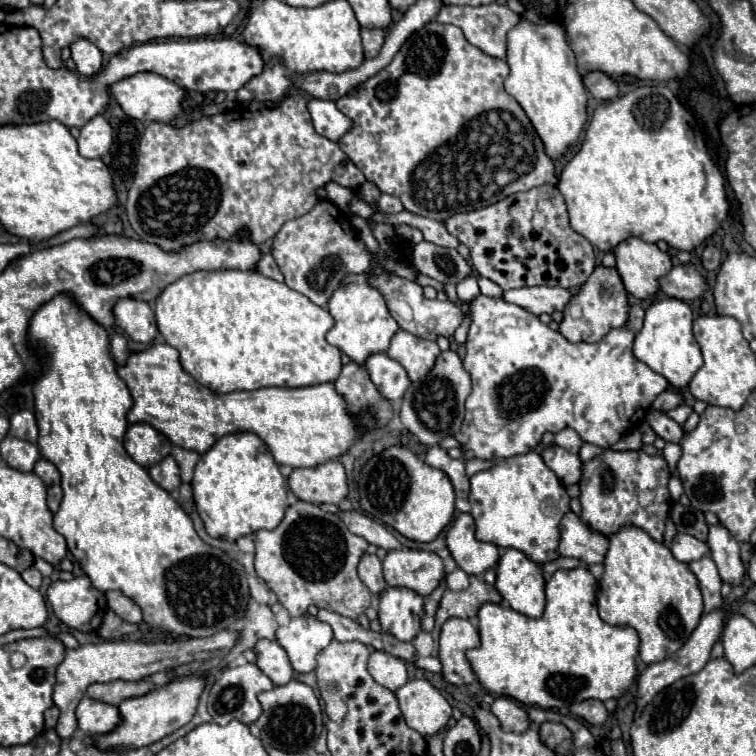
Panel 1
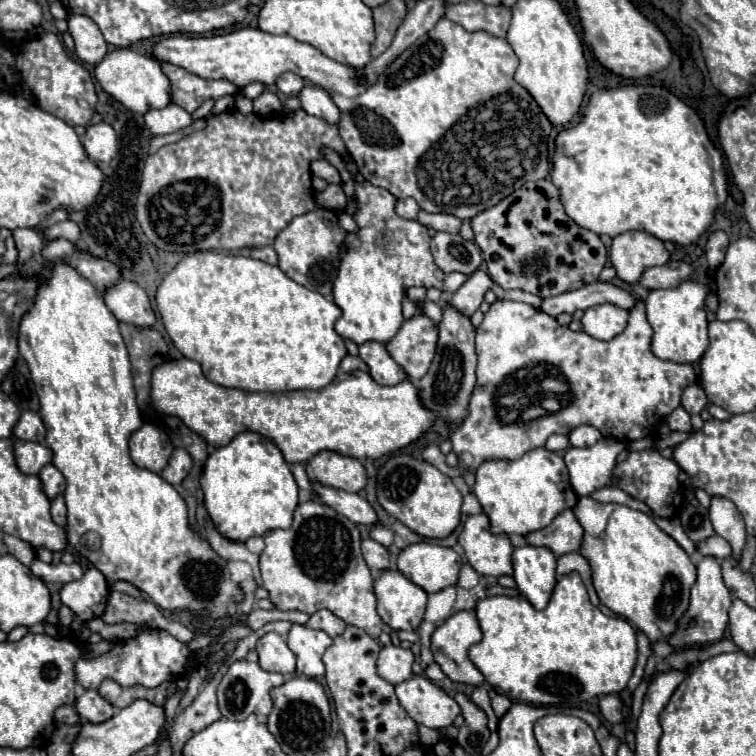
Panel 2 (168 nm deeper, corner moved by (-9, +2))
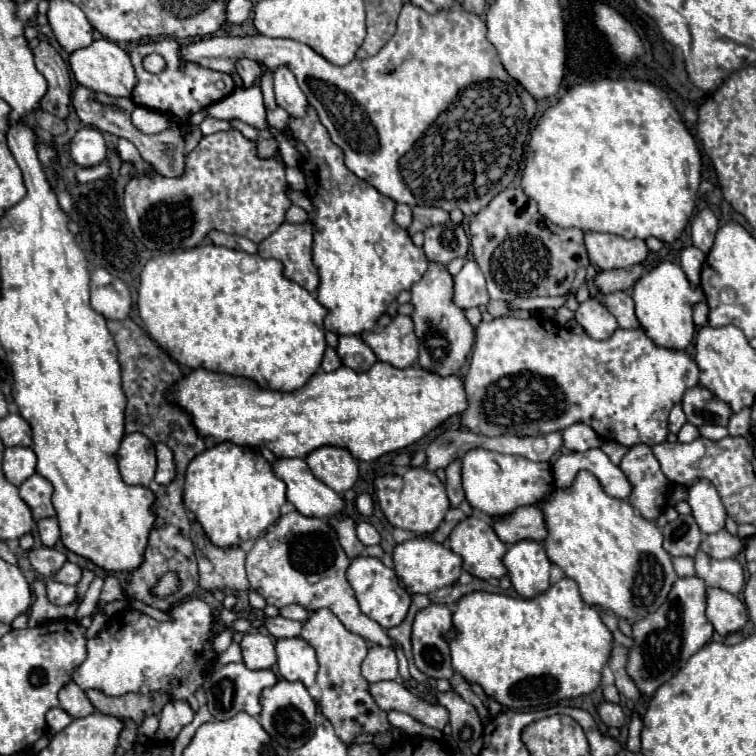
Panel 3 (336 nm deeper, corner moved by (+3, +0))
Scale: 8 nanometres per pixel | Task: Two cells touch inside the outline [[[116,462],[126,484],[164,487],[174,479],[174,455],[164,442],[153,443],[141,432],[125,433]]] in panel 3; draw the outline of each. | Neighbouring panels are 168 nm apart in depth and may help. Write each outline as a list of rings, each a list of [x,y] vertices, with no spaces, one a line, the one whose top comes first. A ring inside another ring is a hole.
[[[141,432],[125,433],[116,451],[116,462],[126,484],[149,487],[157,469],[155,443]]]
[[[164,442],[155,443],[155,455],[157,459],[157,469],[154,484],[161,484],[160,487],[164,487],[172,482],[174,479],[176,463],[174,463],[174,455],[168,445]]]

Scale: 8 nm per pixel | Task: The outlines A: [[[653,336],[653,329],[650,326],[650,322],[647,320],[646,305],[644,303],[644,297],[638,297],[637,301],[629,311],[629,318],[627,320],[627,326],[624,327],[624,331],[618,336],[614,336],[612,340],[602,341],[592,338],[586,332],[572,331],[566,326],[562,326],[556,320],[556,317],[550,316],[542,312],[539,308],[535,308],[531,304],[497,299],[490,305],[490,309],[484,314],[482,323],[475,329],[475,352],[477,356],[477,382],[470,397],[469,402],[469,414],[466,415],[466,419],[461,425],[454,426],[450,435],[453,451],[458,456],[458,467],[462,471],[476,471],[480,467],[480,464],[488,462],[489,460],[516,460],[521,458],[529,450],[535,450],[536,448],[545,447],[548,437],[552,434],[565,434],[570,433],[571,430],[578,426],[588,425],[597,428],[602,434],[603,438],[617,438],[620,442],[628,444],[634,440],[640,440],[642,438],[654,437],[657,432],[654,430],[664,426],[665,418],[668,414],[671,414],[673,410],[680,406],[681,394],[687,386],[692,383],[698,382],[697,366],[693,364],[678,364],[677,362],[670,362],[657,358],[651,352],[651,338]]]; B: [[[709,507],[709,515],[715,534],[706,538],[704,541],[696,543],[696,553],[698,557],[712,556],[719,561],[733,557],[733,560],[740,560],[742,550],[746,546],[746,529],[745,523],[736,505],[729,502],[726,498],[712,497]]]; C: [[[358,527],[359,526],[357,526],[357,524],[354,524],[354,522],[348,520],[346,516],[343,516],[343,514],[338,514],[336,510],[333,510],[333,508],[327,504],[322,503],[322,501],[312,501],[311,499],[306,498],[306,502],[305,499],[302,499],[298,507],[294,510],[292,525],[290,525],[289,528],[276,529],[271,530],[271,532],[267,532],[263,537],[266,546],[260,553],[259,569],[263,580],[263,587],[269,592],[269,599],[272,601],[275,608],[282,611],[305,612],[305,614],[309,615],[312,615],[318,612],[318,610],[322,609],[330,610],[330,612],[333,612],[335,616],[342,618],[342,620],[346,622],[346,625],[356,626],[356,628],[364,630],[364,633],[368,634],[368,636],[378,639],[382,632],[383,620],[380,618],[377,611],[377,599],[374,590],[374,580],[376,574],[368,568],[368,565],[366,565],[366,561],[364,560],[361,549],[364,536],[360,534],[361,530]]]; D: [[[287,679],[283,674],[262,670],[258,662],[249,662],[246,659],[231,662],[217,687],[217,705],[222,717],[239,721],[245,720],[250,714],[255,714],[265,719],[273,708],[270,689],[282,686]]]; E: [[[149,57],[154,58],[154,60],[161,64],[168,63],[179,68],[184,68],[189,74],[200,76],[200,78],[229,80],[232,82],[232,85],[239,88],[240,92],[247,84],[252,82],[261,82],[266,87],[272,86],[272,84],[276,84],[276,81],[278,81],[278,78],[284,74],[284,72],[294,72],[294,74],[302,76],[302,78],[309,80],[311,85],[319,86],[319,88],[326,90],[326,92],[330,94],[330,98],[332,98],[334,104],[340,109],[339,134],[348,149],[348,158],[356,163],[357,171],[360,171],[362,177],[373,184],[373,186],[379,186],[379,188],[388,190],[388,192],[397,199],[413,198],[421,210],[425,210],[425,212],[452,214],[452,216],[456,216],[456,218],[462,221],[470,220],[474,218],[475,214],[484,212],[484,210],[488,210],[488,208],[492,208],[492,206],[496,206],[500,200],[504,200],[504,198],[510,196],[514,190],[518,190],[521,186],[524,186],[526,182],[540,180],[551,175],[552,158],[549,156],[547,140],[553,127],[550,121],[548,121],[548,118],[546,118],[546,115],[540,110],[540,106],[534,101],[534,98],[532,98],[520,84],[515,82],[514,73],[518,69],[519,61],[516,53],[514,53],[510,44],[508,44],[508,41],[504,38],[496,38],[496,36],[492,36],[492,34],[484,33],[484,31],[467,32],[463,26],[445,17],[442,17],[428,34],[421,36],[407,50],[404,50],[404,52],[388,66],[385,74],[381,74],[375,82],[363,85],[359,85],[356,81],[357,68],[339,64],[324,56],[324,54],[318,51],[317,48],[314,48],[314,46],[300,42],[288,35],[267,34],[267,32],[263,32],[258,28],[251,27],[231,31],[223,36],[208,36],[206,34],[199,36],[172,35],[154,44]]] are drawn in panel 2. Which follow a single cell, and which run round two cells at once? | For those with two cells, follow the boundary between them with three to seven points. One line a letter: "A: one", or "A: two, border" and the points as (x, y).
A: one
B: two, border (715, 532), (731, 547), (732, 556)
C: one
D: one
E: one

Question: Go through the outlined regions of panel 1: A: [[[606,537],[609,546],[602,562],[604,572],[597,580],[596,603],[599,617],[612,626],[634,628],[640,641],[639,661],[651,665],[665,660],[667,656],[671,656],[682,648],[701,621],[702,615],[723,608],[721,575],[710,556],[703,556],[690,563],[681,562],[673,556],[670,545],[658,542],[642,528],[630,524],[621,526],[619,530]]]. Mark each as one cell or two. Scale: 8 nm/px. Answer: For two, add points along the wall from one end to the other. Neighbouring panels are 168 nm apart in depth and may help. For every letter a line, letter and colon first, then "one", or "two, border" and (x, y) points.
A: two, border (688, 563), (688, 568), (696, 578), (700, 589), (703, 614)

